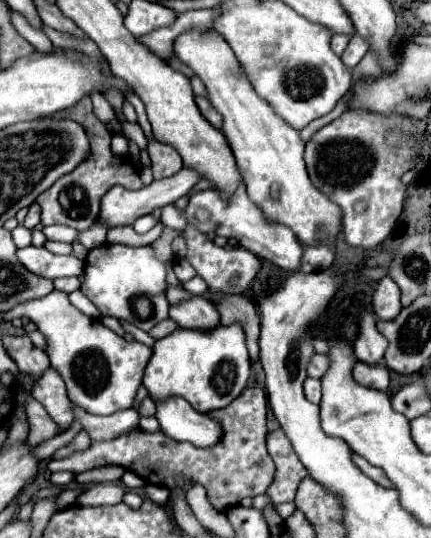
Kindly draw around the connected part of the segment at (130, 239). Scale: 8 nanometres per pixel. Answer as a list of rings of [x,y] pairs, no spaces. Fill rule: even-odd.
[[[154,225],[148,233],[138,235],[132,227],[112,227],[108,231],[106,241],[108,243],[122,243],[122,245],[132,245],[132,247],[142,247],[142,245],[150,245],[154,243],[162,233],[162,225]]]

